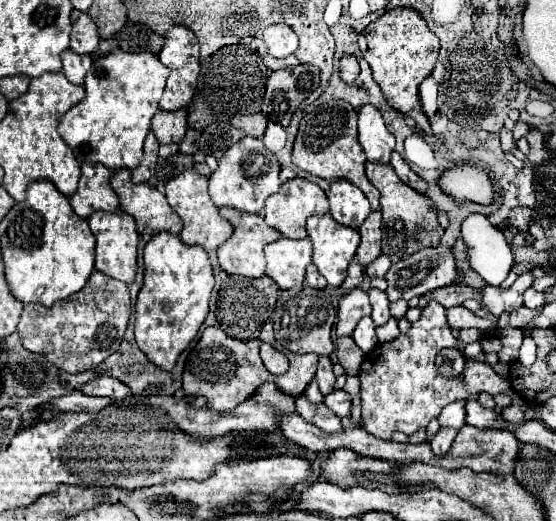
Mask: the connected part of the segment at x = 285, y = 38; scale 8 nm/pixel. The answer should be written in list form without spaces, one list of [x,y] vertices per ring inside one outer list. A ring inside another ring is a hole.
[[[271,25],[265,29],[265,43],[273,57],[287,57],[295,53],[299,41],[291,27],[287,25]]]

